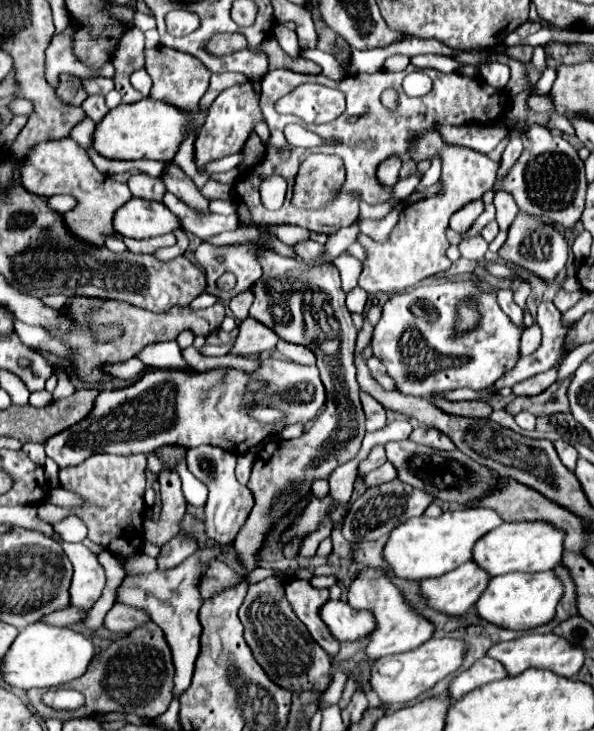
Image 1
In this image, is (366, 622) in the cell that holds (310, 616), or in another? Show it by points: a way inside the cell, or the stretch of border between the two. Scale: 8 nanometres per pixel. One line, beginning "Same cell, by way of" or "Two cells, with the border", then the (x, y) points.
Two cells, with the border (330, 600), (325, 602), (324, 606), (321, 606), (320, 617), (328, 626), (328, 629), (330, 629), (330, 633), (341, 642)

